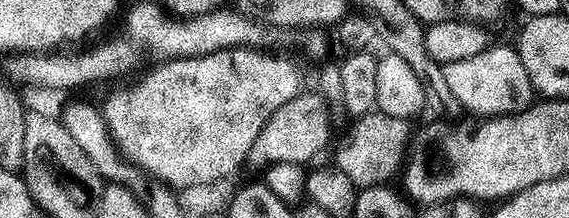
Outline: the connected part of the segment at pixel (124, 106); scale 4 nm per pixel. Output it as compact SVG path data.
M223 48L214 54L191 56L185 60L165 60L157 63L153 67L156 69L153 72L146 73L144 80L138 81L133 88L124 88L121 92L110 93L108 101L102 104L104 122L108 128L109 135L112 136L112 143L129 163L136 165L136 167L147 172L149 176L155 176L157 180L176 190L181 190L180 188L196 188L199 184L216 184L219 180L224 180L227 176L234 175L240 167L242 169L245 167L250 154L250 146L254 146L254 138L258 138L262 126L266 126L266 122L272 117L274 110L281 108L286 102L290 102L290 98L300 95L302 91L299 70L284 57L267 56L266 53L267 51L252 48Z

